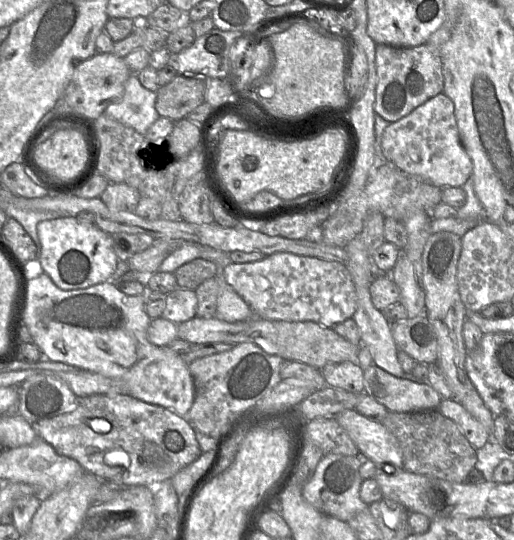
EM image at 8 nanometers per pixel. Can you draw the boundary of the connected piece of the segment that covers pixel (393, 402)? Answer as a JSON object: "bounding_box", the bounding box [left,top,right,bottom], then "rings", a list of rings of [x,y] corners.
{"bounding_box":[363,363,442,412],"rings":[[[374,363],[363,370],[364,392],[391,412],[436,409],[442,397],[428,383],[397,378]]]}

